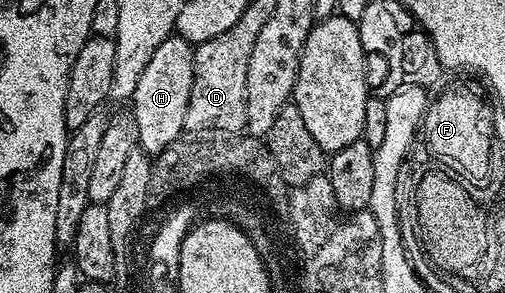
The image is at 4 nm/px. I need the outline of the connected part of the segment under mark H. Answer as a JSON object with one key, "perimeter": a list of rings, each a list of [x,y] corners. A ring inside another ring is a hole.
{"perimeter":[[[172,33],[165,41],[161,41],[161,45],[157,45],[149,65],[145,65],[145,73],[141,73],[141,81],[137,81],[133,114],[137,125],[137,147],[147,156],[162,155],[184,134],[185,113],[189,105],[189,93],[193,89],[194,64],[195,47],[178,33]]]}

